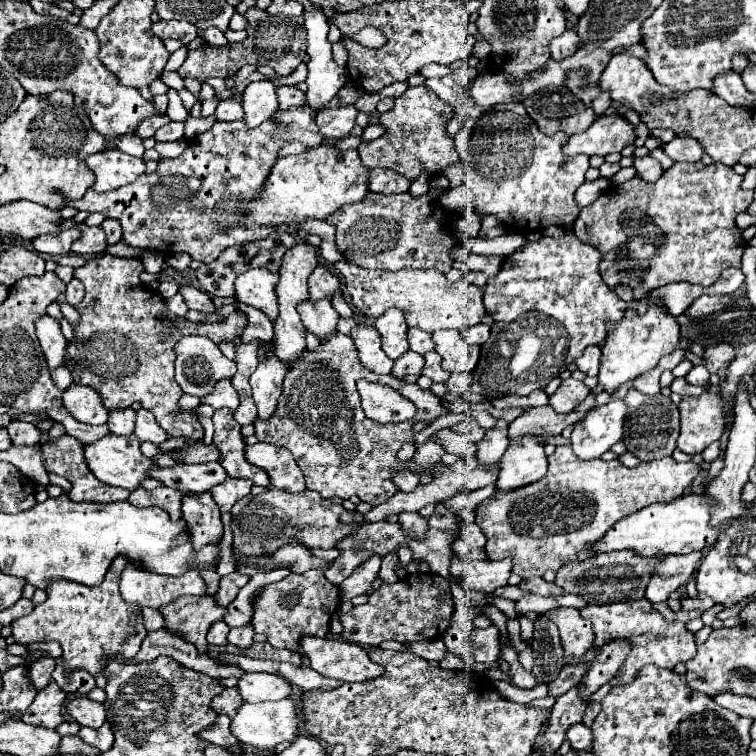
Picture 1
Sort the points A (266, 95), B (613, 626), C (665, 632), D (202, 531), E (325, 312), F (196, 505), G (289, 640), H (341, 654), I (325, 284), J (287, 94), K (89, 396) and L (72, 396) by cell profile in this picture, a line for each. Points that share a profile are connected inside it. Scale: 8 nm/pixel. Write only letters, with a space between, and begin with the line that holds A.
A
B C
D F
E
G
H
I
J
K L

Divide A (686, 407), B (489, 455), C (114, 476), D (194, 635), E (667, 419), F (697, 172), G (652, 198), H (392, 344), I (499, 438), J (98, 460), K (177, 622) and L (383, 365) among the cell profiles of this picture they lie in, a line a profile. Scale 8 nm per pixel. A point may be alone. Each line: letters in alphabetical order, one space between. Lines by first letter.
A
B I
C J
D K
E
F G
H
L

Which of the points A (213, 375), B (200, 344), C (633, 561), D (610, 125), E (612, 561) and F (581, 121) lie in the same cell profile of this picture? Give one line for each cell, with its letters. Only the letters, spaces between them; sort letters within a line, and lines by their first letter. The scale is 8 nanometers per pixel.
A B
C E
D
F

